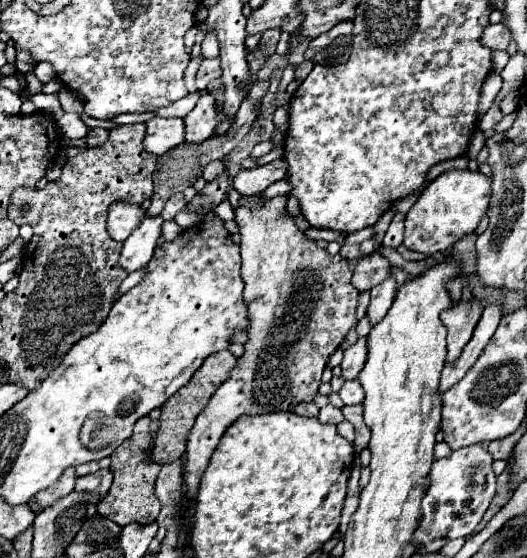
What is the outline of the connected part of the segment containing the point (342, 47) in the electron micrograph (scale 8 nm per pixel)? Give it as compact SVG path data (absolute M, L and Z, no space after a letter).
M339 21L333 29L315 37L309 43L305 51L305 59L311 59L313 63L323 63L323 65L345 63L347 55L351 53L351 31L353 31L351 21Z

